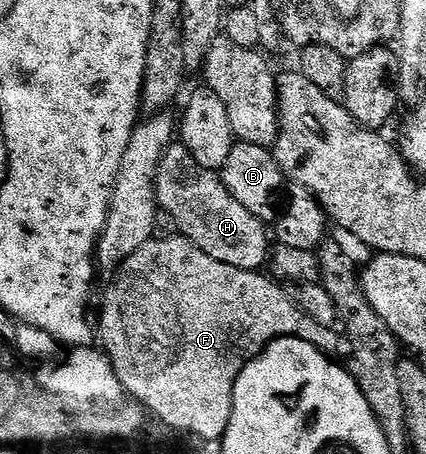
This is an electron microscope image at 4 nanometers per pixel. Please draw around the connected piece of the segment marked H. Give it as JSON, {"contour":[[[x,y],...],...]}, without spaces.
{"contour":[[[171,144],[160,162],[154,185],[159,209],[172,214],[177,231],[197,248],[204,250],[204,254],[216,258],[216,262],[224,262],[249,272],[257,272],[263,267],[261,264],[267,263],[267,225],[248,214],[248,210],[244,210],[244,206],[240,206],[240,202],[228,194],[221,175],[200,166],[185,144]]]}

